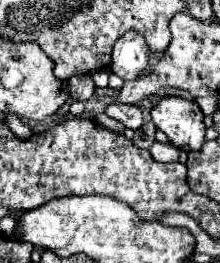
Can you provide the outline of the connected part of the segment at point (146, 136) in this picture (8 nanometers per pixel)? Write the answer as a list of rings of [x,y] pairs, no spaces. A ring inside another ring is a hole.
[[[152,121],[144,123],[144,125],[134,133],[134,137],[132,137],[132,143],[134,143],[136,147],[140,147],[140,149],[150,149],[154,141],[156,141],[156,127],[154,127]]]

